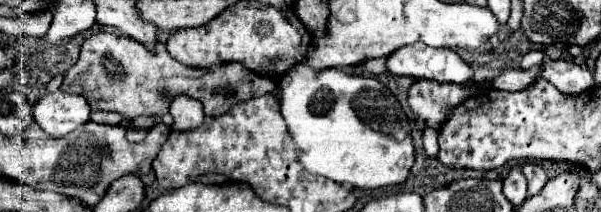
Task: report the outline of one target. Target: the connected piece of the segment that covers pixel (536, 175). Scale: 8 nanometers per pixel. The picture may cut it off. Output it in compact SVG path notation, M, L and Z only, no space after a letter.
M526 162L524 168L522 168L522 172L528 178L528 192L530 192L530 196L538 194L542 190L542 186L548 182L546 172L538 164L534 164L534 162Z

